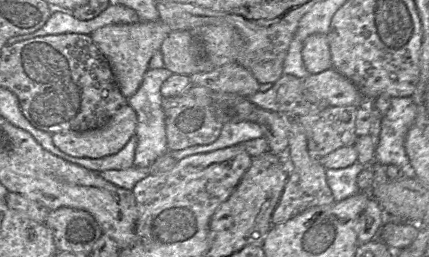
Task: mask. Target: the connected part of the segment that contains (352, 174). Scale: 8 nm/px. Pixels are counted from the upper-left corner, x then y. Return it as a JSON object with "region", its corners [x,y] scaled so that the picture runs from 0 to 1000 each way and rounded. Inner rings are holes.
{"region":[[[828,630],[804,654],[760,658],[760,704],[781,786],[802,778],[839,747],[841,739],[830,712],[830,693],[844,661],[865,654],[867,642],[869,634],[848,642]]]}

